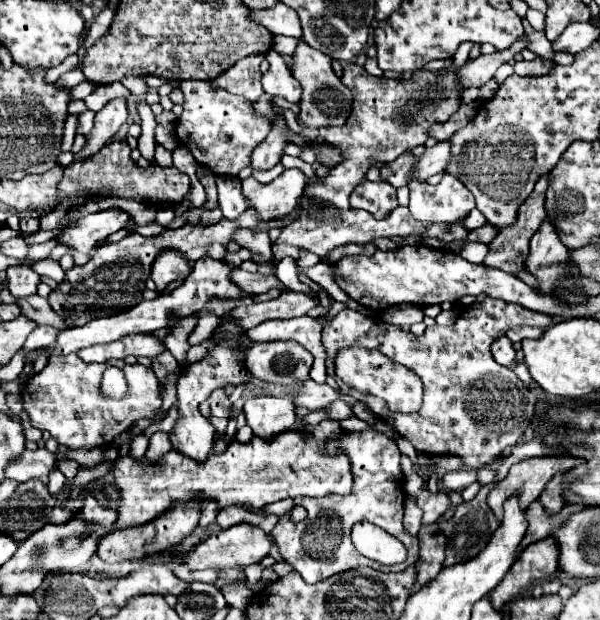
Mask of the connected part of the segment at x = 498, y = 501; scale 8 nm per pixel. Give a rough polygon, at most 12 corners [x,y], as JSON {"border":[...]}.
{"border":[[529,457],[515,463],[509,475],[487,495],[495,517],[503,503],[519,497],[527,509],[547,481],[581,465],[583,459]]}

